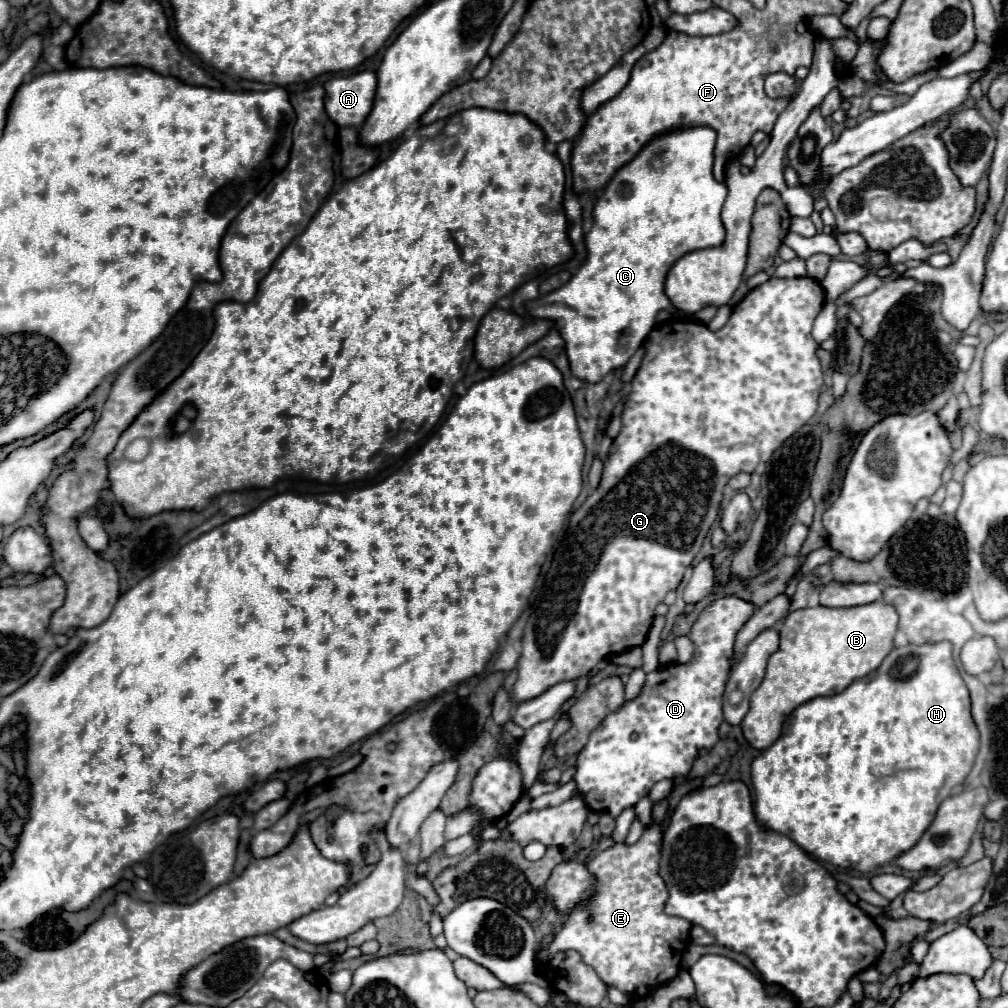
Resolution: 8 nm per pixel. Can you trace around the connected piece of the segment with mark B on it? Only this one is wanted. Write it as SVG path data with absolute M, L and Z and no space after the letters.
M872 602L872 604L856 606L856 608L816 606L816 608L802 608L796 612L790 612L784 618L780 628L780 648L768 658L764 680L750 696L750 710L740 724L748 744L756 750L766 750L780 736L784 718L792 714L800 704L818 696L840 694L854 680L874 672L882 664L882 660L888 656L888 652L894 648L892 638L896 634L896 626L898 626L896 610L882 602Z

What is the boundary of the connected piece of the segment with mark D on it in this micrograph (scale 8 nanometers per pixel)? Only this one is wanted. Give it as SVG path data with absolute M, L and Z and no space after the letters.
M722 596L712 600L696 618L688 638L692 640L696 652L690 662L686 664L668 664L658 666L656 670L646 674L646 684L642 692L634 700L626 700L616 712L610 712L602 724L592 732L588 744L578 752L576 758L576 792L574 796L580 796L584 804L592 812L608 812L610 816L618 816L624 808L634 808L640 798L644 798L650 788L668 778L668 780L680 780L688 776L692 770L694 760L698 758L698 752L704 748L714 748L714 744L720 740L718 728L722 724L722 692L728 682L730 670L734 666L734 640L738 630L748 622L748 618L754 614L756 606L752 602L746 602L738 596Z

